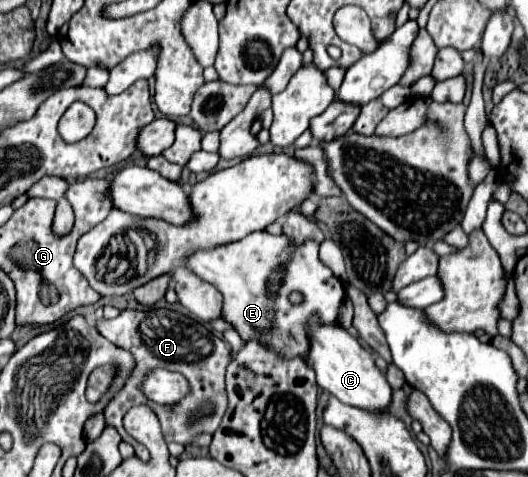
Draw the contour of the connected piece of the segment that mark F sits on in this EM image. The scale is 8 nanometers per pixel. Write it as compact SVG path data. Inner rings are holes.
M154 308L152 310L124 310L114 320L98 320L96 328L106 340L110 340L112 344L134 354L136 370L132 372L130 382L124 386L124 394L118 394L108 404L108 408L104 410L104 420L108 426L114 426L120 432L124 442L134 446L136 454L142 460L148 460L148 456L150 456L146 452L146 446L140 444L138 440L134 440L122 426L122 418L132 406L145 404L150 406L152 410L156 410L166 442L178 442L182 446L188 446L188 444L192 444L190 430L196 430L196 428L204 430L204 434L214 434L214 430L220 426L224 412L228 408L228 398L226 398L226 388L224 388L224 372L230 364L230 348L222 338L212 334L206 328L206 324L196 322L184 314L178 314L178 312L172 312L166 308L160 308L160 310L154 310ZM154 368L168 368L168 370L174 370L174 372L180 372L186 376L186 380L190 384L190 392L182 398L182 402L178 402L174 406L160 406L142 394L140 388L142 388L144 376L146 376L146 372L150 372ZM208 400L214 402L212 414L198 419L199 421L191 422L194 420L191 419L192 412L198 410L200 402L208 402Z

